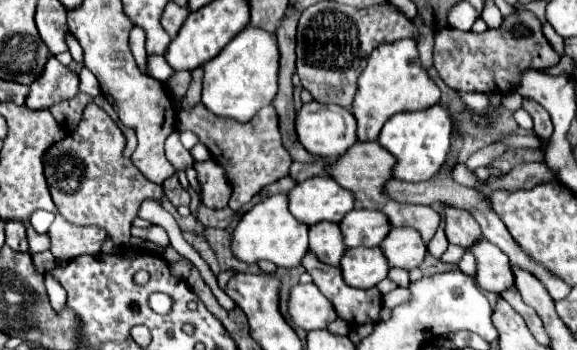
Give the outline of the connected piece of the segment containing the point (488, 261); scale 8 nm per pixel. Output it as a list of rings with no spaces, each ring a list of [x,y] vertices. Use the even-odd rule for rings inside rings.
[[[480,238],[468,248],[468,252],[476,256],[476,280],[484,290],[500,294],[514,284],[510,258],[502,250],[498,250],[498,246],[488,242],[486,238]]]

